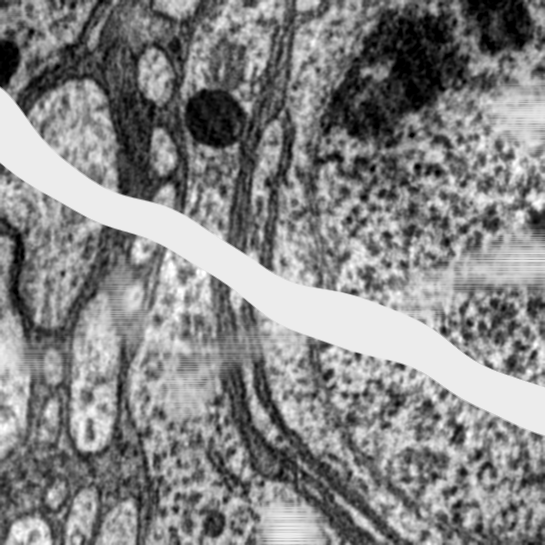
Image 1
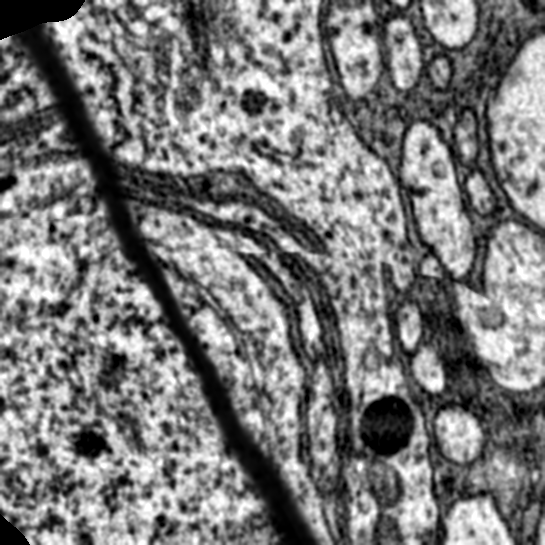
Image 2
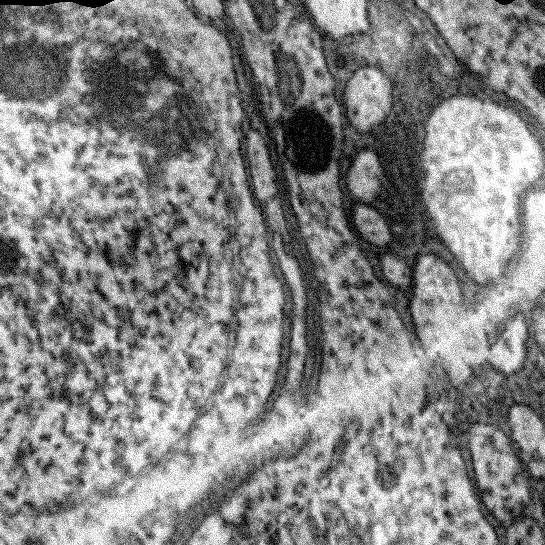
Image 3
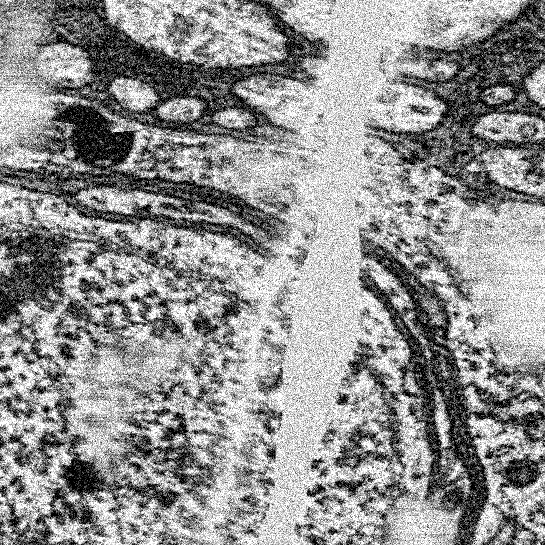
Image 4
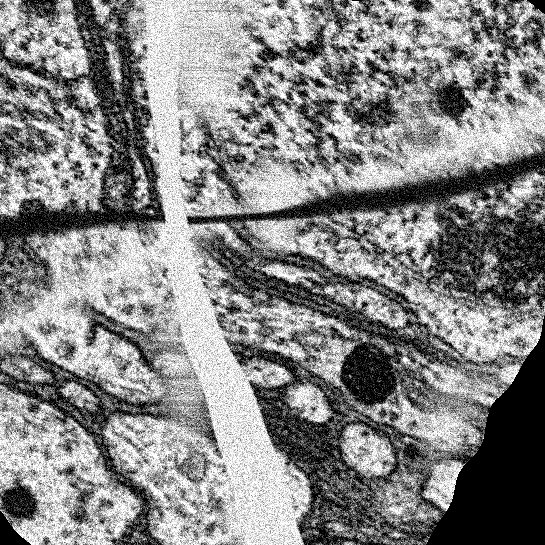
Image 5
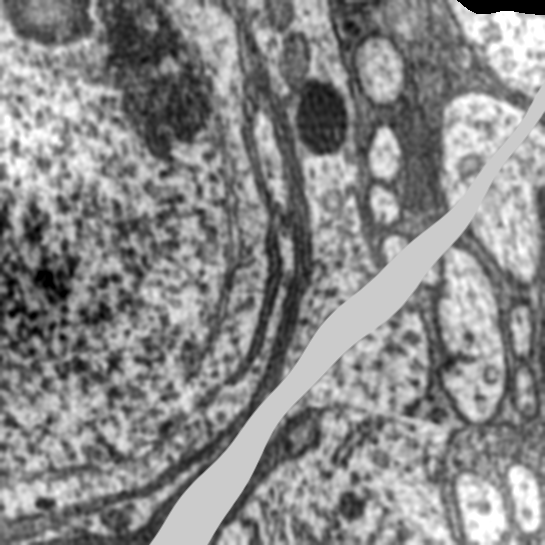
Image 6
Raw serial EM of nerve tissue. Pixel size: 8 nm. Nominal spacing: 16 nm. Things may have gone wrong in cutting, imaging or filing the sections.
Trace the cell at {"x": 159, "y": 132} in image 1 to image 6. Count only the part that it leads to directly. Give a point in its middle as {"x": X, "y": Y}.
{"x": 385, "y": 151}

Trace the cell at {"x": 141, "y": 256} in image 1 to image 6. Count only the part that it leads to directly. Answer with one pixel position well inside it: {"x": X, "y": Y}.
{"x": 383, "y": 206}

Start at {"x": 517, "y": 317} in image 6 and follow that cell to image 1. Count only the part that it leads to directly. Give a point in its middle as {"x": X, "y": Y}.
{"x": 52, "y": 372}

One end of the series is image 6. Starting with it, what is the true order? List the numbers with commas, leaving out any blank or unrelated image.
6, 2, 5, 3, 4, 1

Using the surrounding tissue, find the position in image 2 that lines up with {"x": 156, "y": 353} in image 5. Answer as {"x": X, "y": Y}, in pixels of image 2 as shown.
{"x": 424, "y": 257}

